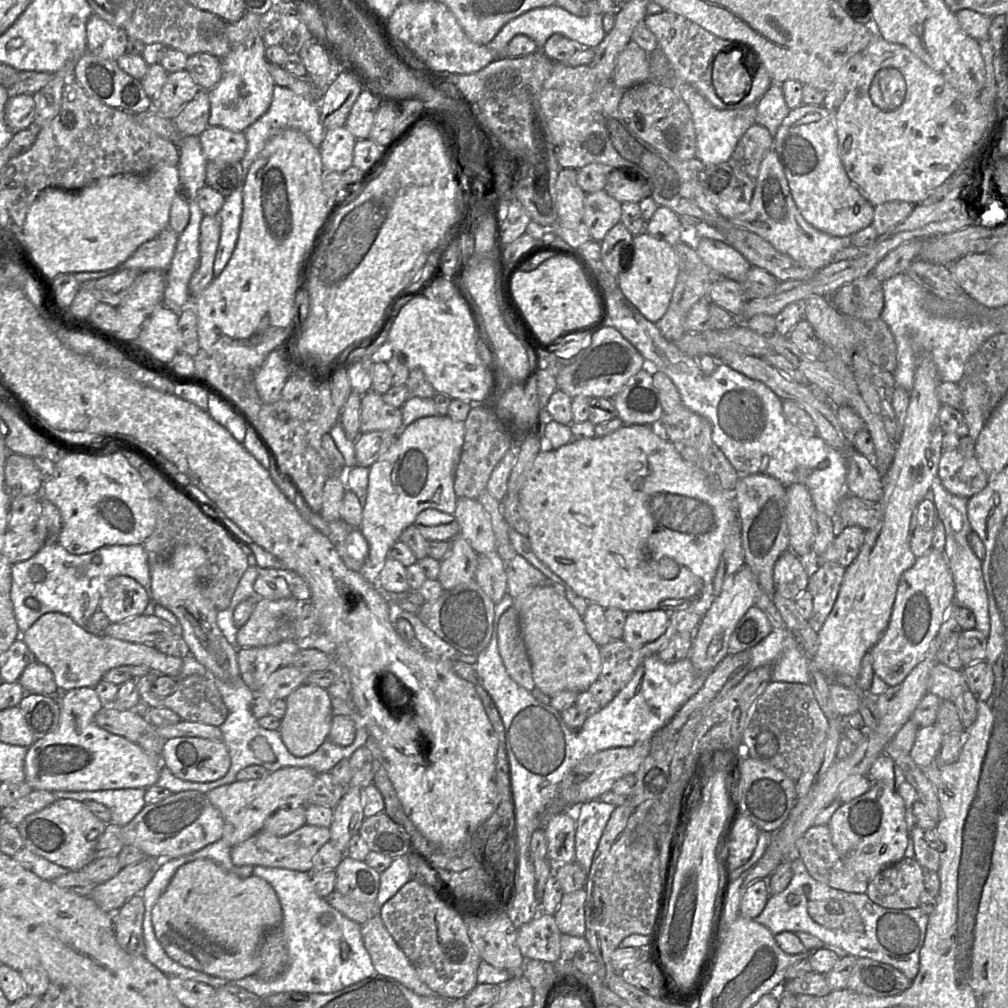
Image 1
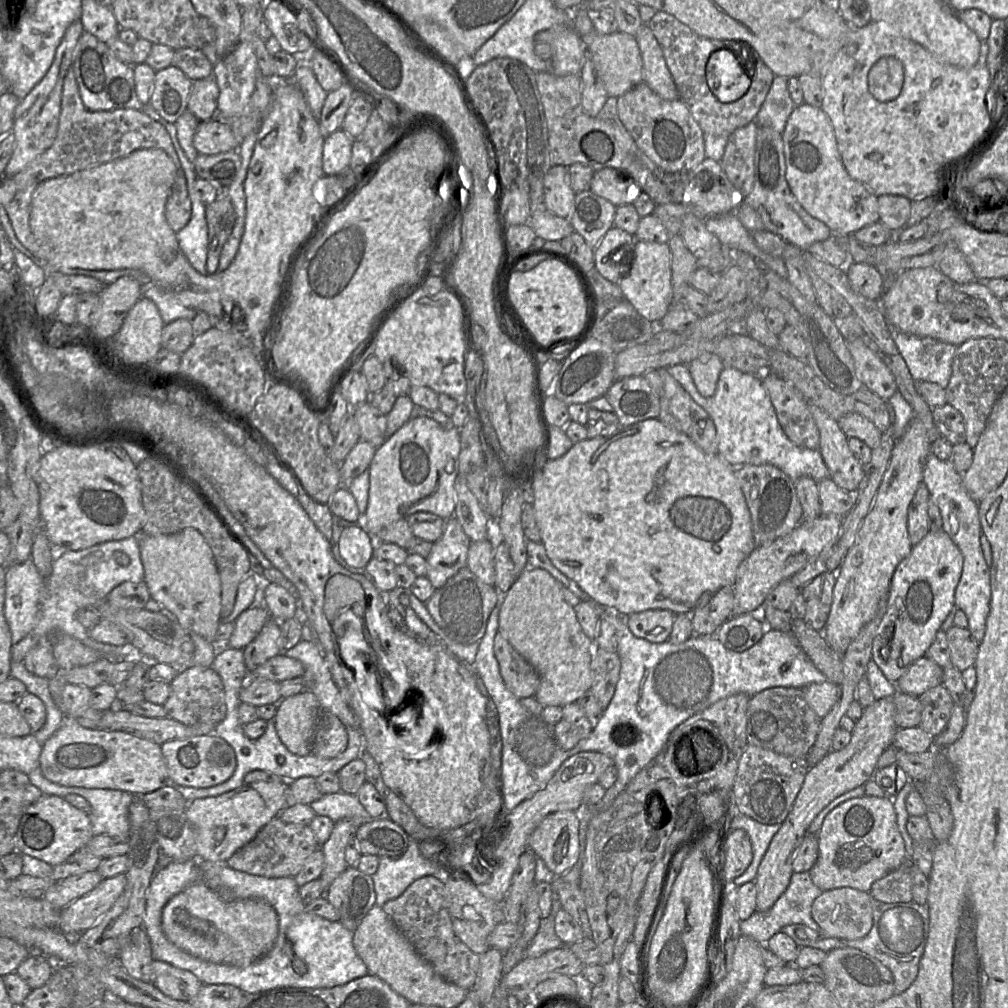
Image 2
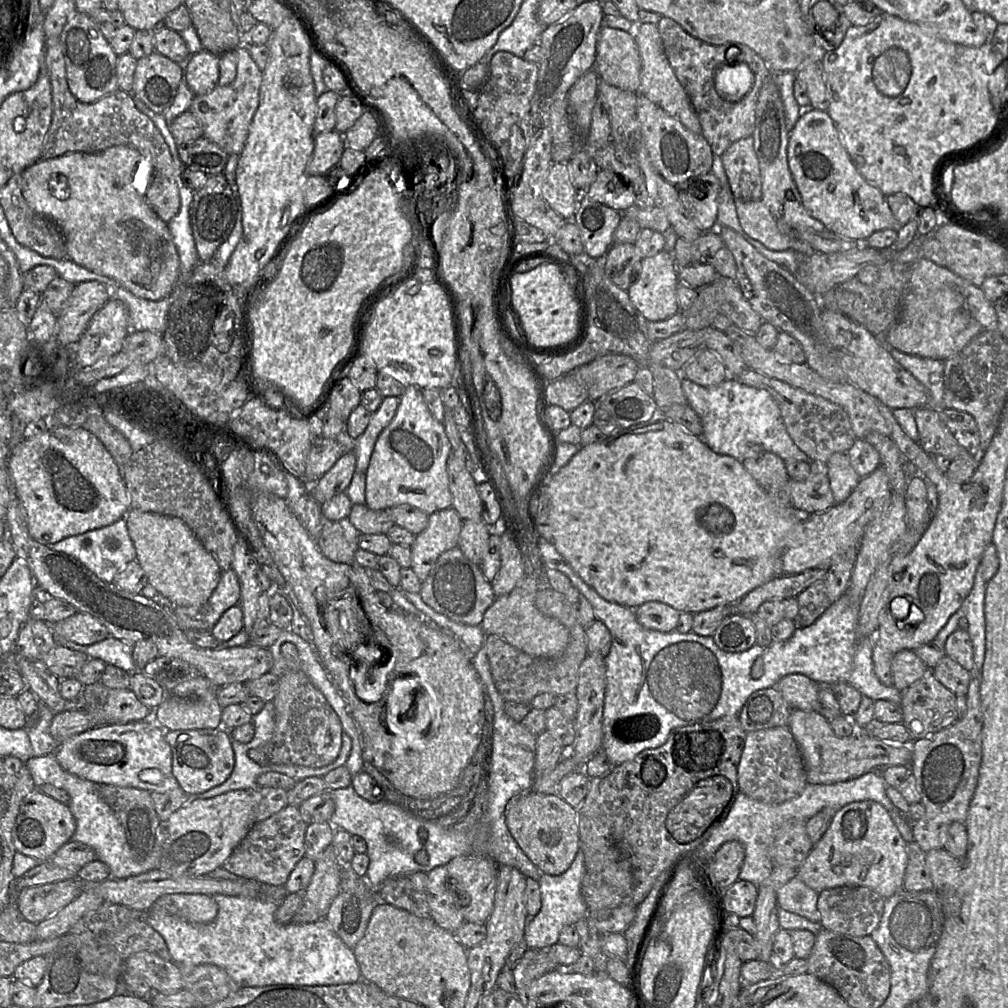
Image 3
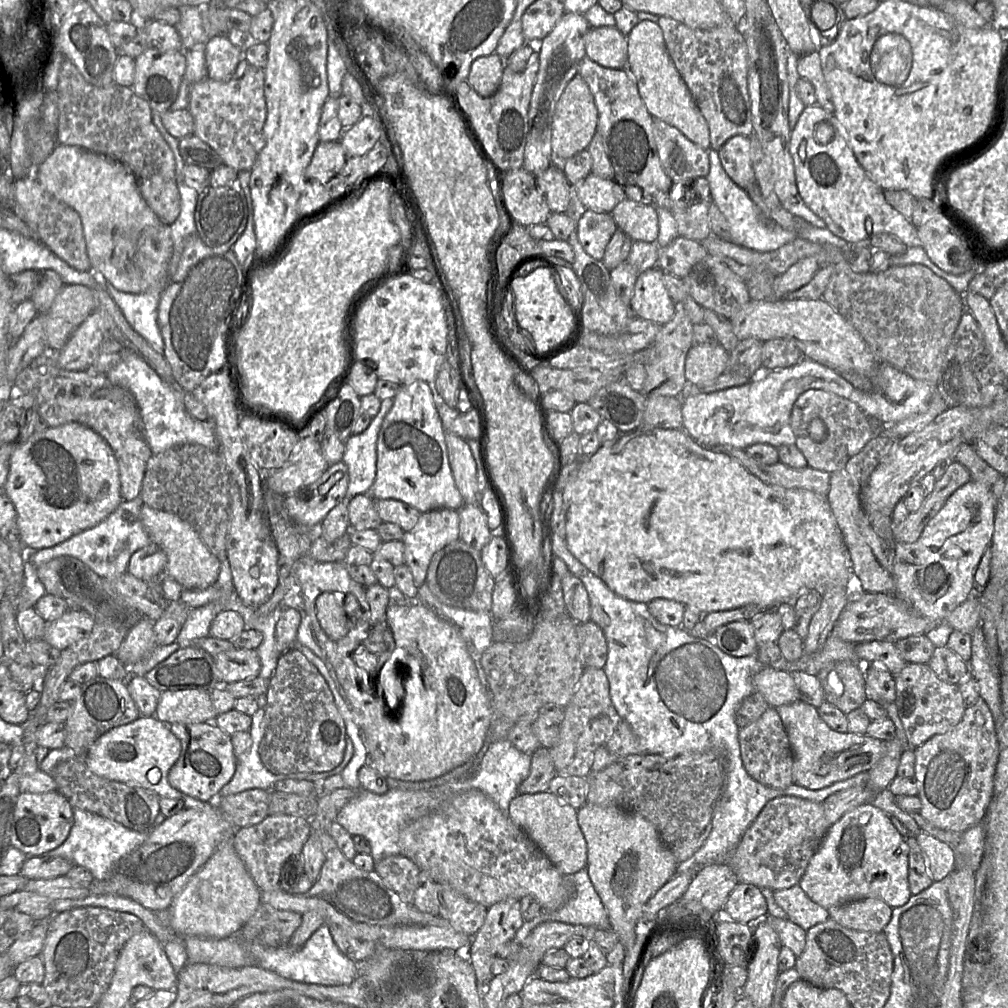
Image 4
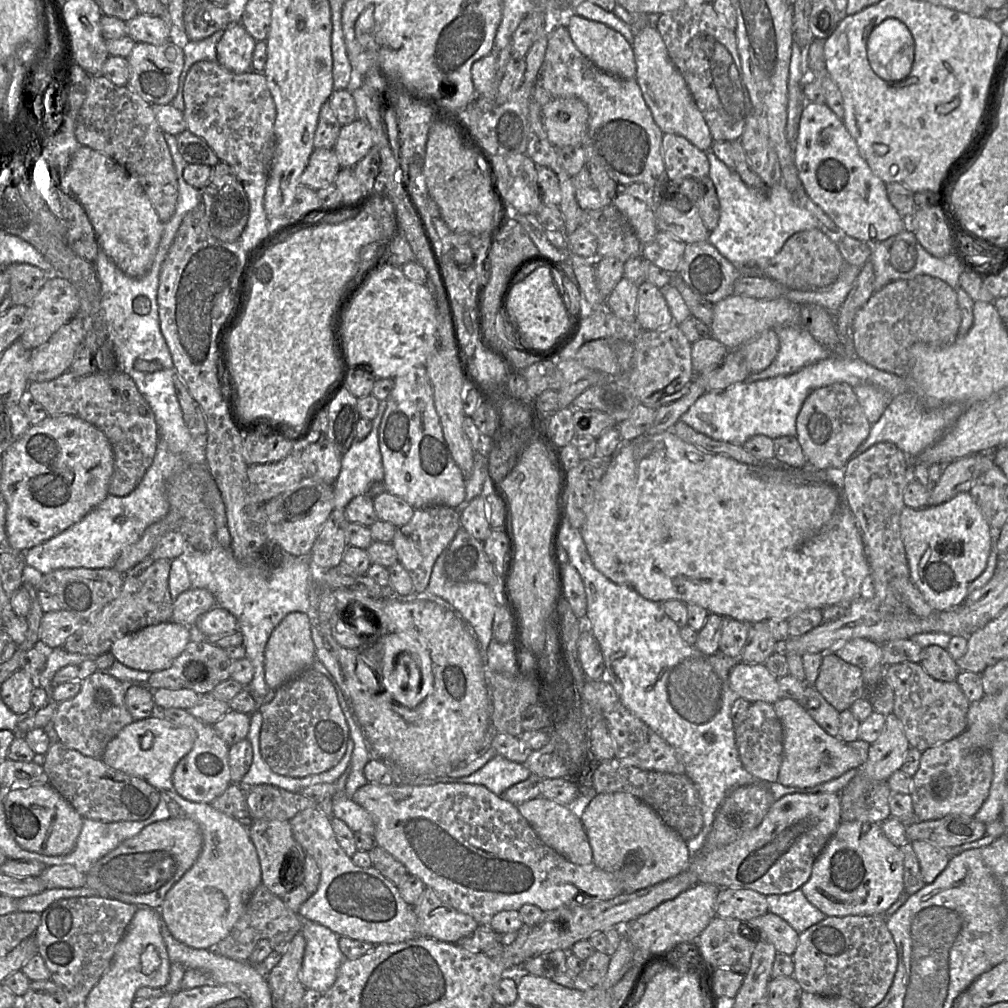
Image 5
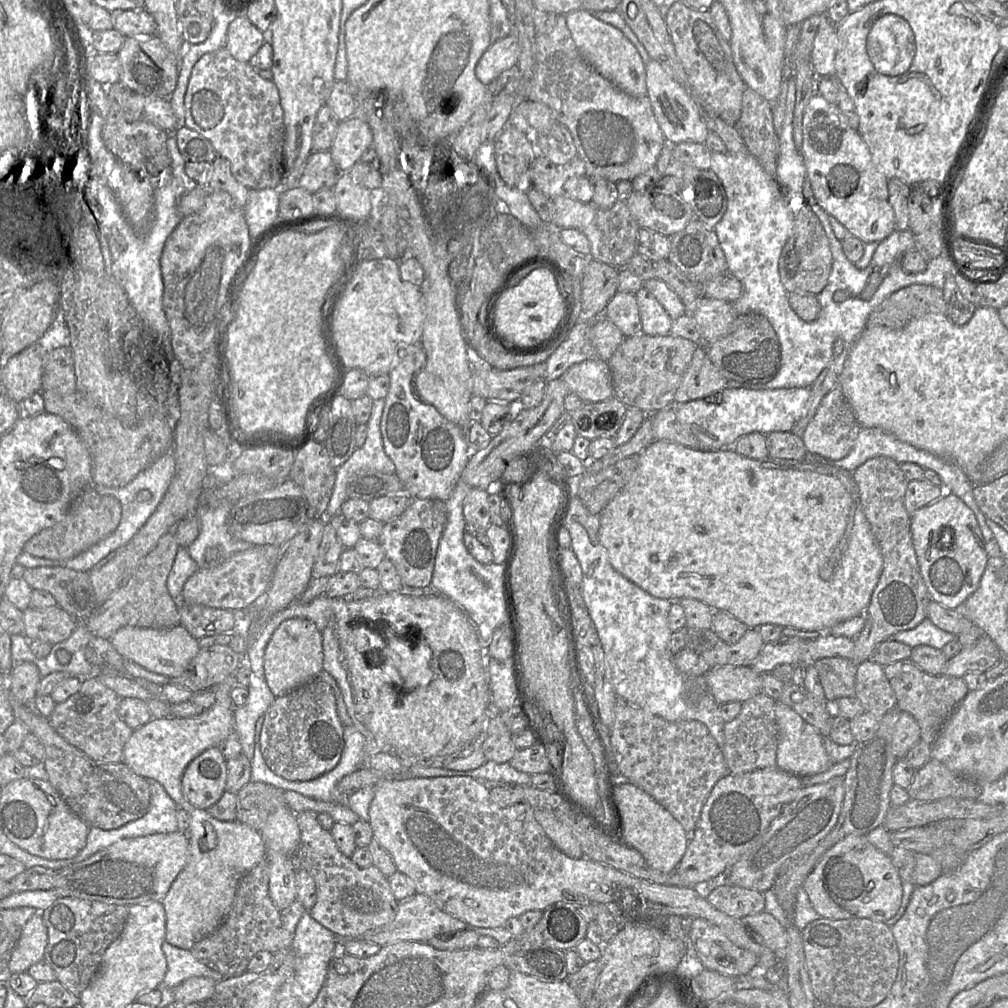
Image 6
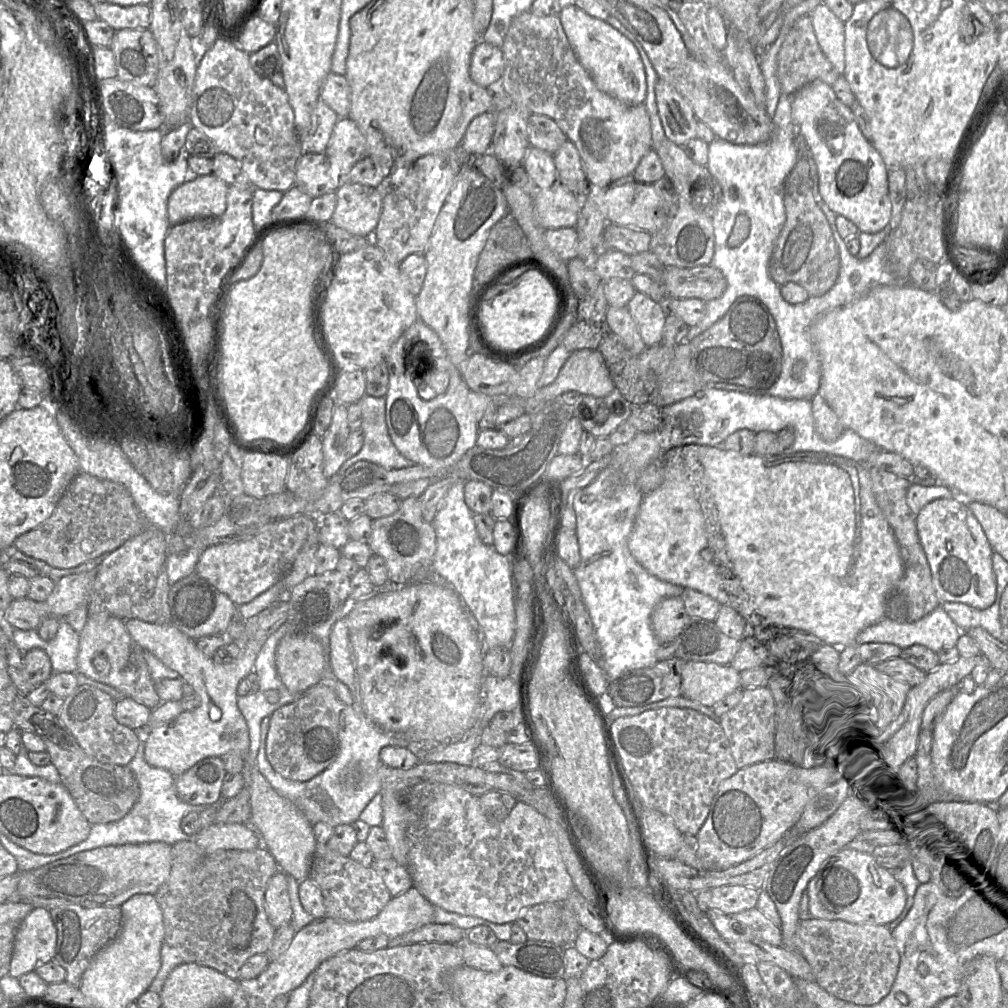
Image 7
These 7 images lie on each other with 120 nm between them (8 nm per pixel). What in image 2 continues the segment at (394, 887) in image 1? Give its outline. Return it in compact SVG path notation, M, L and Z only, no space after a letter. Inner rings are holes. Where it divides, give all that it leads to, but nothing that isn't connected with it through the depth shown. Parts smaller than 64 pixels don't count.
M410 839L406 852L400 858L380 857L378 869L372 875L376 893L375 905L383 907L386 902L399 897L410 884L423 876L443 877L444 870L449 867L448 860L443 863L436 859L425 858L420 852L419 842Z

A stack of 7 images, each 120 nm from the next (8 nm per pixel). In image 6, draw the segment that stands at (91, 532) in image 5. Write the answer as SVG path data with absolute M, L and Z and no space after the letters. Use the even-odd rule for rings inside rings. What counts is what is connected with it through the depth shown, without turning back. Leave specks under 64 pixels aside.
M167 452L158 458L152 465L141 471L132 481L127 485L119 488L106 488L96 486L96 490L101 495L108 495L115 497L121 504L121 518L117 528L107 537L94 544L84 552L76 557L64 561L50 560L46 558L39 558L28 553L22 552L16 560L16 565L13 567L12 576L21 576L25 568L36 567L54 567L62 566L77 571L88 572L102 559L108 556L114 550L126 545L133 536L141 529L146 521L154 513L162 498L164 497L175 474L176 460L174 453Z

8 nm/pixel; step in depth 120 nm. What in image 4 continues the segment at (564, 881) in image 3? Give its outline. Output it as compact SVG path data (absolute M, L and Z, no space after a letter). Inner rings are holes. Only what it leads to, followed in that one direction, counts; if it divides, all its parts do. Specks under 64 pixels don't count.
M587 866L576 873L564 875L570 882L571 896L557 910L543 910L530 921L525 921L516 932L513 941L521 943L540 924L557 921L572 925L587 925L596 928L610 928L606 908L588 875Z

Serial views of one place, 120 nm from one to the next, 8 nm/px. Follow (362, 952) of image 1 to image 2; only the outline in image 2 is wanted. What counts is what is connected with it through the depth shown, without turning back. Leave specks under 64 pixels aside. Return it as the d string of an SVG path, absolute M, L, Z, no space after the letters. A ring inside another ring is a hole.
M194 859L194 860L188 860L188 861L169 862L165 867L158 868L158 870L153 875L153 877L150 881L149 887L146 890L146 906L145 906L144 919L143 919L143 928L147 934L147 937L149 938L149 941L150 941L152 960L166 962L166 963L169 963L169 964L177 967L177 968L189 971L192 974L194 974L203 985L204 984L205 985L233 985L233 986L241 989L243 992L250 993L250 994L259 993L259 992L272 990L272 989L276 989L276 988L282 988L282 987L333 988L336 986L341 986L341 985L347 984L350 981L353 981L355 979L358 979L358 978L361 978L361 977L368 975L368 969L367 969L366 965L359 958L359 956L357 955L357 953L354 949L354 946L353 946L354 932L346 929L339 921L329 921L329 920L326 920L320 916L317 916L315 914L308 912L306 910L305 904L302 902L302 900L300 898L299 888L300 887L297 885L294 877L267 878L267 877L263 877L263 876L252 875L252 874L248 874L248 873L241 872L241 871L234 870L234 869L230 868L227 865L227 861L226 862L212 862L212 861L207 861L207 860ZM198 882L204 882L210 889L218 892L219 895L223 899L255 898L255 899L264 900L267 903L269 903L275 909L275 911L278 915L278 920L279 920L278 936L277 936L277 939L276 939L273 947L269 950L269 952L248 966L238 967L238 966L233 966L233 965L228 965L228 964L216 964L216 963L202 960L200 958L197 958L197 957L189 954L186 951L180 949L179 947L174 945L172 942L170 942L162 930L162 926L161 926L162 910L172 897L174 897L175 895L177 895L178 893L183 891L189 885L194 884L194 883L198 883Z

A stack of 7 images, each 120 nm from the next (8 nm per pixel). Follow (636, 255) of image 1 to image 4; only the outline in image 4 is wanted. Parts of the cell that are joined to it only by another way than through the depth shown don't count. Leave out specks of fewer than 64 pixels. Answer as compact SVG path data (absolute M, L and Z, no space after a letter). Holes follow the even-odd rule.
M658 266L638 275L630 308L633 316L659 325L673 318L677 305L664 285L663 271Z

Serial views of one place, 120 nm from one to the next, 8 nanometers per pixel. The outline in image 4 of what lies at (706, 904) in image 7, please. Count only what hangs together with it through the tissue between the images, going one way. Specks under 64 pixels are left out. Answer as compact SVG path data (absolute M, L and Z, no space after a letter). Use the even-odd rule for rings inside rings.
M739 882L720 910L719 918L731 918L739 923L758 922L768 915L767 902L760 888Z

